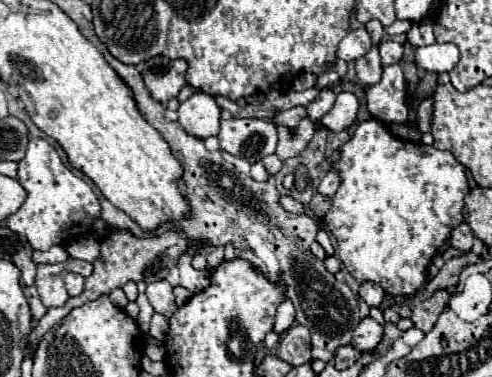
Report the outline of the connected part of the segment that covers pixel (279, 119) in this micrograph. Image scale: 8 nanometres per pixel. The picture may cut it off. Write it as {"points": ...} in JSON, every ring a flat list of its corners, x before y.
{"points":[[293,107,293,109,285,109,273,115,273,123,279,127,287,127,291,131,291,135,295,135,295,127,297,123,307,115,305,107]]}

